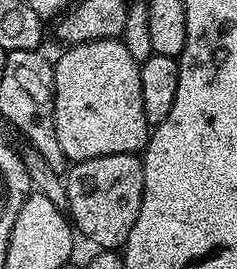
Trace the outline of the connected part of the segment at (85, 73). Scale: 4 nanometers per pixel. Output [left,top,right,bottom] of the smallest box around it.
[54,38,152,163]

